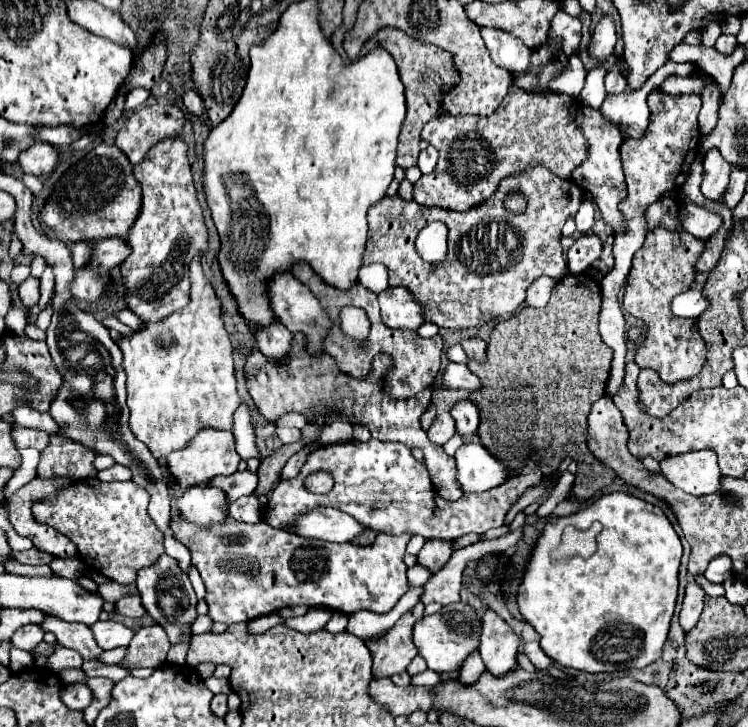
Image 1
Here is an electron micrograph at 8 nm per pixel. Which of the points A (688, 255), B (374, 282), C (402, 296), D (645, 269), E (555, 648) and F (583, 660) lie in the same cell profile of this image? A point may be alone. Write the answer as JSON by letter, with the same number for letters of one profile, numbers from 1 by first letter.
{"A":1,"B":2,"C":3,"D":1,"E":4,"F":4}

